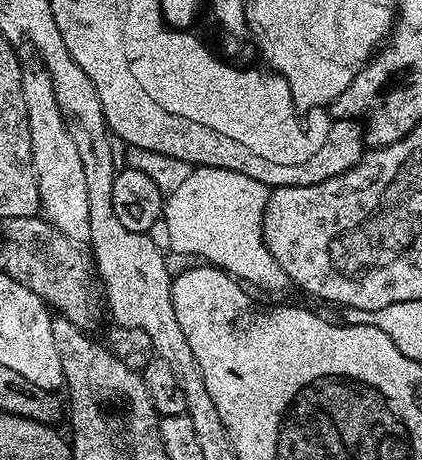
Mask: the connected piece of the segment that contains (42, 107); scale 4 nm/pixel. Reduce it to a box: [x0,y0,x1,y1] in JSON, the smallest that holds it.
[22,63,90,242]

